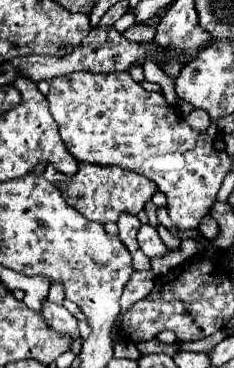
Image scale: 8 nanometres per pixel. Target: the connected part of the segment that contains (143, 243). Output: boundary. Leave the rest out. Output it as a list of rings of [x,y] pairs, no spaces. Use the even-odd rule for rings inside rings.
[[[141,225],[139,233],[137,233],[137,241],[139,241],[141,251],[143,251],[149,259],[167,253],[167,247],[165,247],[165,243],[161,241],[161,237],[159,237],[159,233],[157,233],[157,229],[155,229],[153,225]]]

